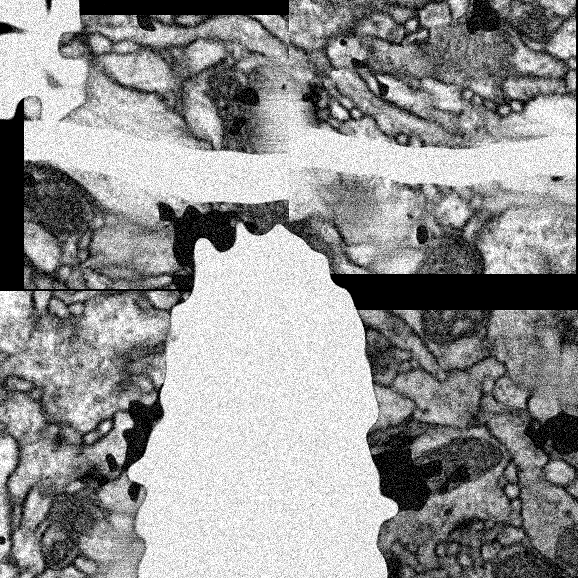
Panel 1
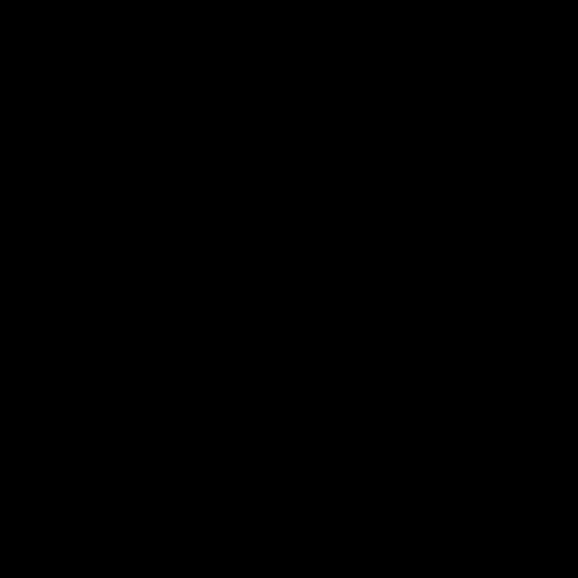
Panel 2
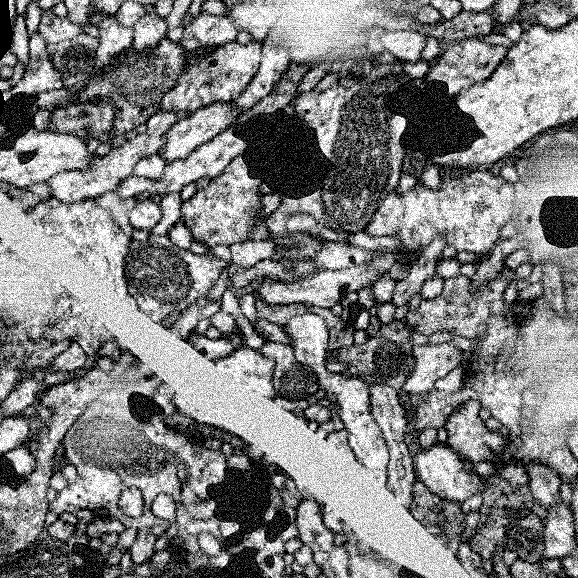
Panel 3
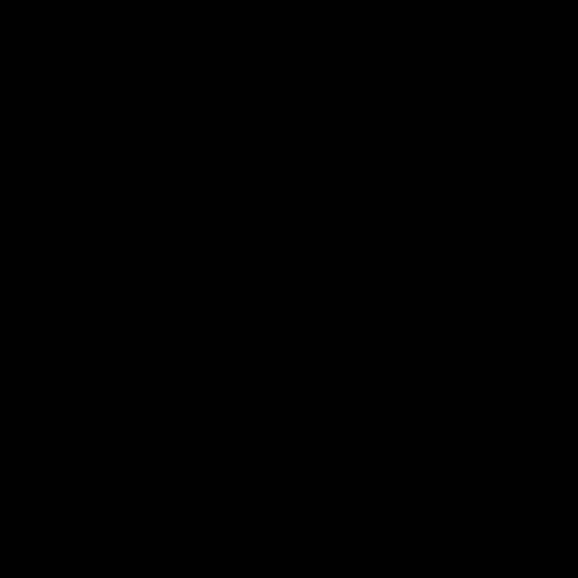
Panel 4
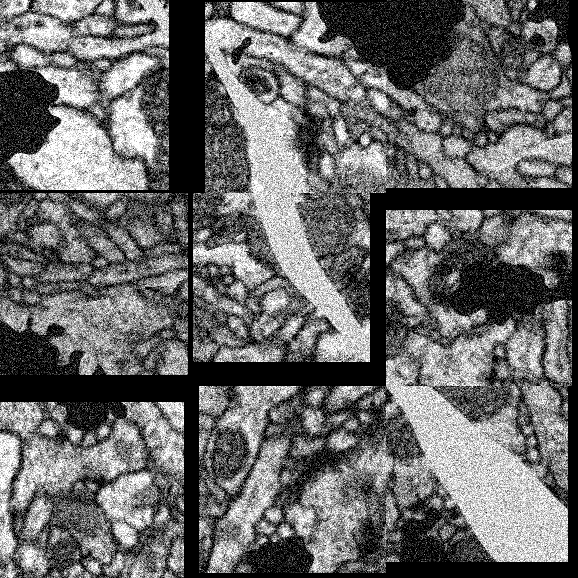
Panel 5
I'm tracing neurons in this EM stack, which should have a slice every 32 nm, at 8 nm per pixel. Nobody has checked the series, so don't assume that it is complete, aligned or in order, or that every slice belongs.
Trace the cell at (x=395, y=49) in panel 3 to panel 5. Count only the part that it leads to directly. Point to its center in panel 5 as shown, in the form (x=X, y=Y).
(x=117, y=81)

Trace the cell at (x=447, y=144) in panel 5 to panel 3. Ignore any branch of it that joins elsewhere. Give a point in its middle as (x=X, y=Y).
(x=152, y=167)

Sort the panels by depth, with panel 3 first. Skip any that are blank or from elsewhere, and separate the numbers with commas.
3, 1, 5

